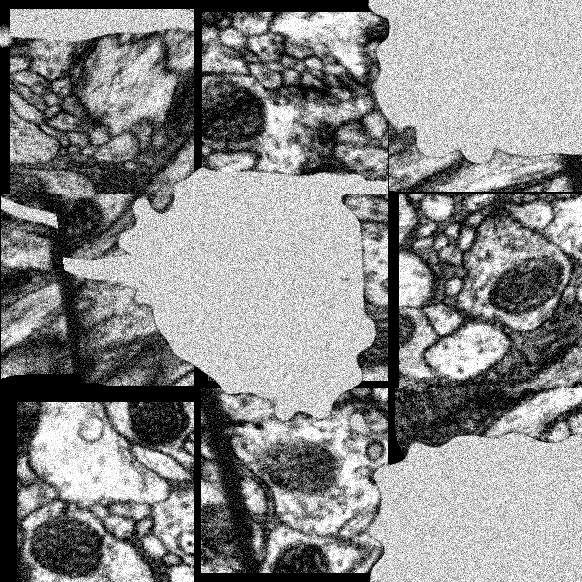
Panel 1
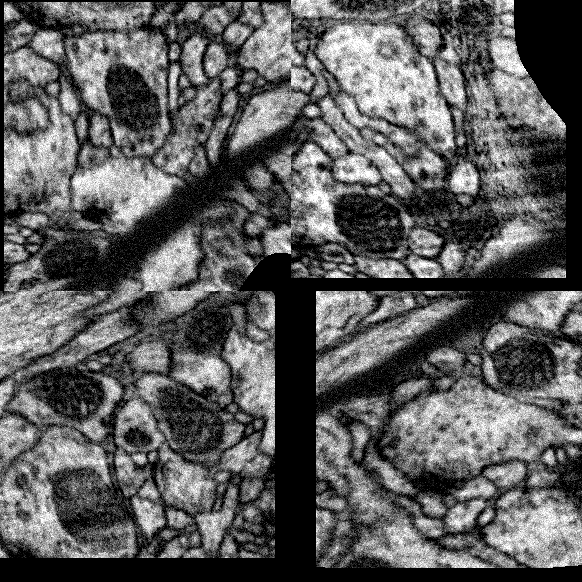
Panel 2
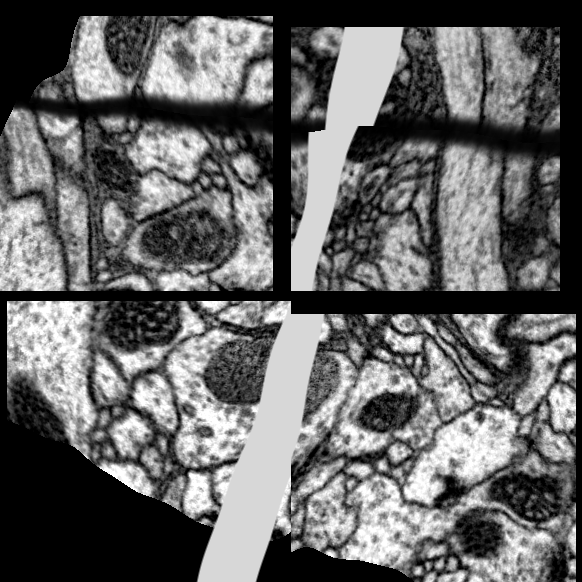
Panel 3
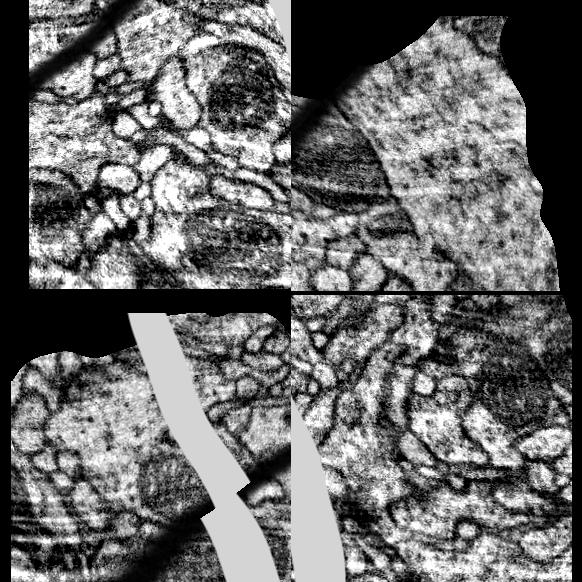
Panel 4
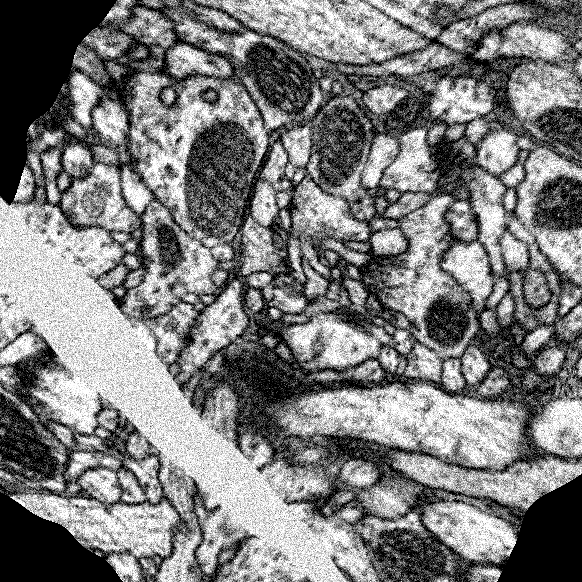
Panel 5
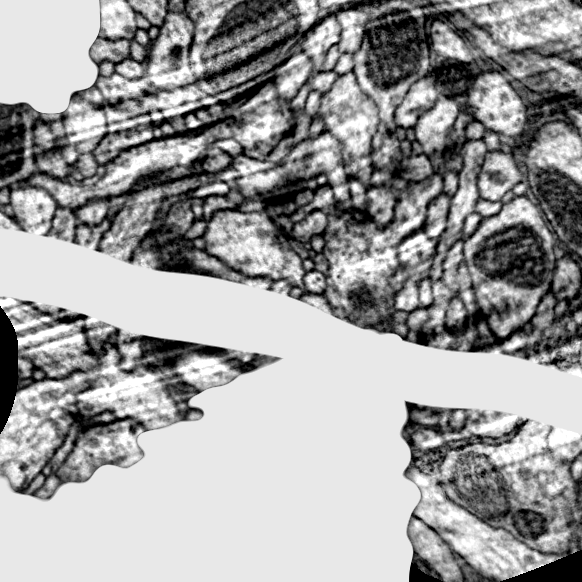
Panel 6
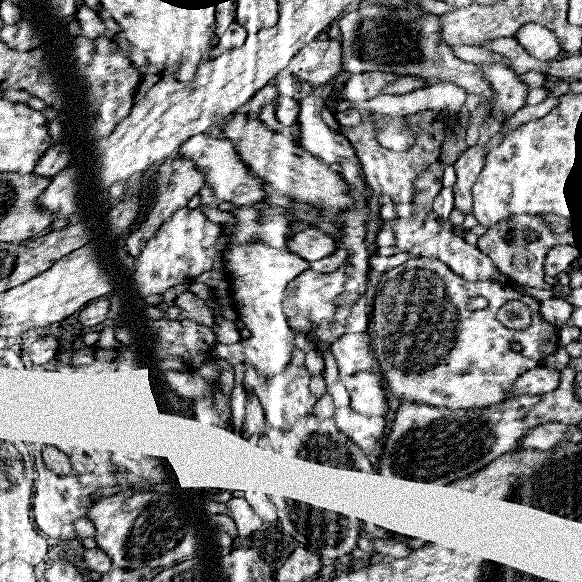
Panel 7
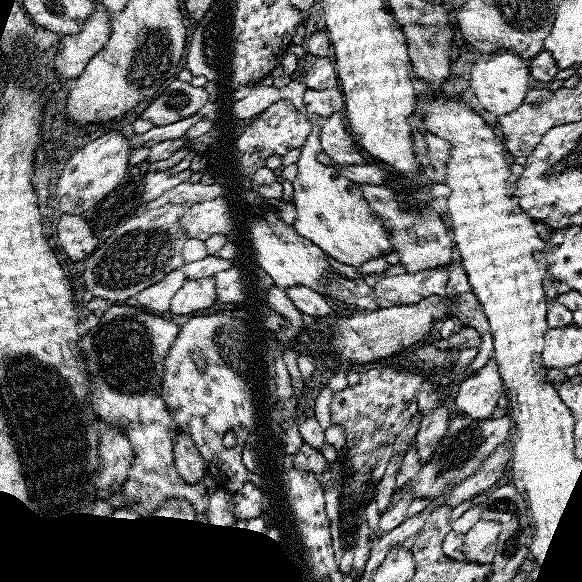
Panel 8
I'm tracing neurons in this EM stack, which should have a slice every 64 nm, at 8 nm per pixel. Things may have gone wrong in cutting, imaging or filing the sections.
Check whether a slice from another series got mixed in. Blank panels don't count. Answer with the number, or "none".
4

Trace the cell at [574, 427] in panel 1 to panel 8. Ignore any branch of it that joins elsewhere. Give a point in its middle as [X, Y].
[324, 103]

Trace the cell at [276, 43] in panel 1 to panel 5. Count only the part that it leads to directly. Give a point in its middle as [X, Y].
[388, 358]

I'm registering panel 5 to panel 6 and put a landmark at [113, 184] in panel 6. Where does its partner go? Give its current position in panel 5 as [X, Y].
[185, 375]

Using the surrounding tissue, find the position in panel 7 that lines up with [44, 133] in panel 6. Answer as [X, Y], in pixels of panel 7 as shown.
[388, 88]

